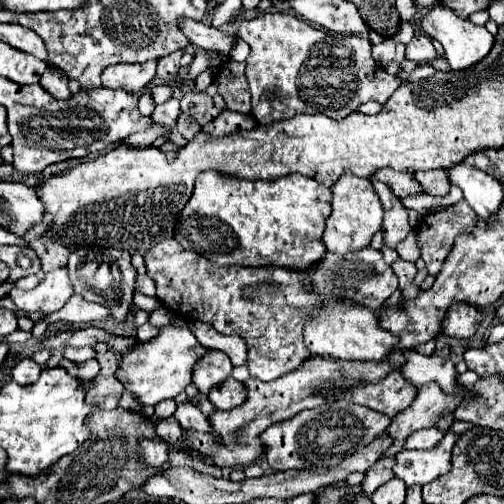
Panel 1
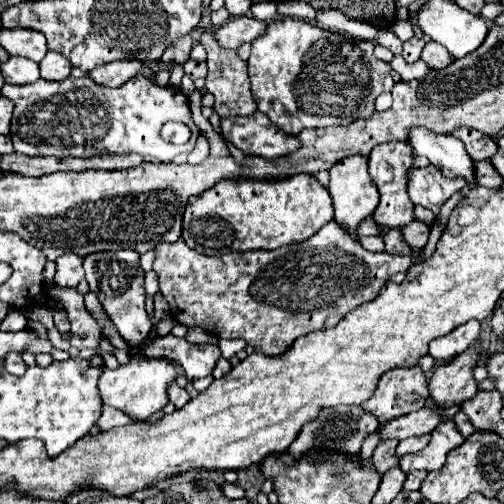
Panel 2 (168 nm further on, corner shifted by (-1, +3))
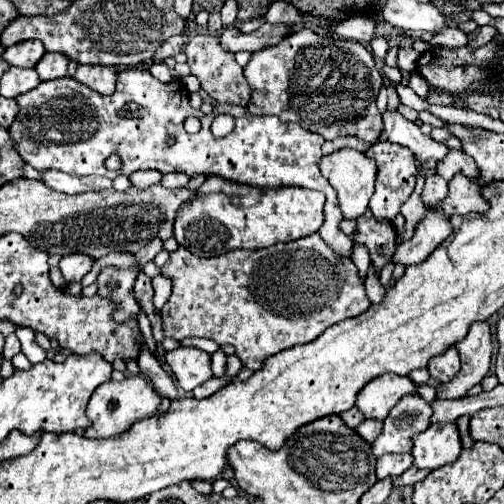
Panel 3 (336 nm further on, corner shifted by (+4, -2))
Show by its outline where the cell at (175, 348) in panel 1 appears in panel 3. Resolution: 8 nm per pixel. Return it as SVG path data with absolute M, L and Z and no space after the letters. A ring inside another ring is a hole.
M129 375L123 381L107 381L99 385L87 405L87 417L91 419L91 427L85 429L85 437L89 439L105 439L115 437L127 431L135 421L159 413L161 397L155 393L151 383L147 383L141 375Z

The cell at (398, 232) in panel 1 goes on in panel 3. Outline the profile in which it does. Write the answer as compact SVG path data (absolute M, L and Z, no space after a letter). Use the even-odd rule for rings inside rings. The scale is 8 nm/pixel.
M377 141L373 147L367 149L367 157L373 157L377 161L377 181L375 181L375 193L371 197L369 209L379 221L393 221L399 215L401 205L409 199L409 195L415 189L415 179L417 179L417 165L415 157L407 147L399 147L387 141Z

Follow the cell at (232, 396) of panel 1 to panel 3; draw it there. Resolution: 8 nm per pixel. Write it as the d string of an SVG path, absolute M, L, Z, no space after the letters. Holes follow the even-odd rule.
M221 349L211 355L211 371L213 371L213 377L223 375L223 371L227 369L225 363L227 363L227 357L225 357L225 353Z

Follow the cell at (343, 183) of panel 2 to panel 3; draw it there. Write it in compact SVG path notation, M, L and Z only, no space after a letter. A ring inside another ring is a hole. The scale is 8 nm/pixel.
M341 149L341 151L335 151L327 157L323 157L319 163L319 169L321 169L323 177L335 189L339 209L341 209L345 219L357 219L359 215L363 215L367 211L369 199L373 195L375 175L377 175L377 167L375 167L375 161L371 157L367 157L365 153L355 151L355 149Z

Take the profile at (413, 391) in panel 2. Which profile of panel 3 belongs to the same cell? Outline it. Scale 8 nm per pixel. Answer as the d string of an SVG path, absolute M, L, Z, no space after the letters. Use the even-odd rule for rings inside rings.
M387 373L369 381L357 395L355 405L367 419L383 421L387 419L391 407L399 403L399 399L415 393L417 393L417 385L409 377Z

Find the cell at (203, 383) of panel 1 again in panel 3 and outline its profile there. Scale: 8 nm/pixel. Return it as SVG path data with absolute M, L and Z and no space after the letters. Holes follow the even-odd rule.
M179 347L173 351L165 351L165 363L173 369L179 387L185 391L195 389L197 385L211 379L211 355L197 347Z

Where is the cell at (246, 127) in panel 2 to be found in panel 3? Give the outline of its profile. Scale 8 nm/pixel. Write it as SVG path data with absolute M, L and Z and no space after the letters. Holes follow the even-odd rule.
M147 69L121 71L119 79L117 79L117 89L113 95L101 95L101 93L77 83L71 77L59 77L53 81L39 83L39 87L35 87L35 91L27 91L27 95L17 95L15 101L19 105L19 113L13 121L13 125L9 127L9 135L11 135L15 151L19 151L23 161L29 163L31 167L35 167L37 171L59 169L59 171L65 171L65 173L71 173L77 177L105 175L109 179L115 179L119 173L131 175L139 169L159 169L163 173L181 171L187 175L201 175L201 173L221 175L225 179L233 179L233 181L257 185L257 187L299 185L299 187L307 187L307 189L319 189L327 195L325 223L321 225L319 235L325 239L325 243L331 249L339 251L339 255L345 255L345 257L351 255L353 241L345 233L339 231L339 223L343 217L337 207L337 195L319 171L319 159L323 157L321 145L325 139L315 133L305 131L299 125L293 125L293 123L285 125L277 117L255 117L245 107L237 107L237 105L217 105L211 115L203 115L201 111L195 111L189 105L189 97L187 97L187 91L181 81L161 83ZM221 113L235 117L235 129L229 135L219 139L219 137L213 137L209 127L211 127L211 121ZM191 115L201 121L201 129L195 135L189 135L183 129L183 121ZM169 137L173 137L175 141L169 143ZM113 153L121 157L119 171L109 171L105 167L107 157Z

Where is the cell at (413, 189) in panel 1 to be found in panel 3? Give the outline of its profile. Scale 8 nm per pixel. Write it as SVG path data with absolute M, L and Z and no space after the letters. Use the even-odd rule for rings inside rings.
M455 175L449 181L449 193L439 201L437 209L445 215L465 215L471 211L487 211L487 203L481 197L481 183L471 183L463 175Z

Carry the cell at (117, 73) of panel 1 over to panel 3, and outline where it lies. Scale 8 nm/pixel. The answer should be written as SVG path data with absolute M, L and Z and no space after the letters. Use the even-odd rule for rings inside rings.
M79 65L75 79L89 89L95 89L103 95L113 95L117 83L117 69L115 67L101 67L101 65Z

